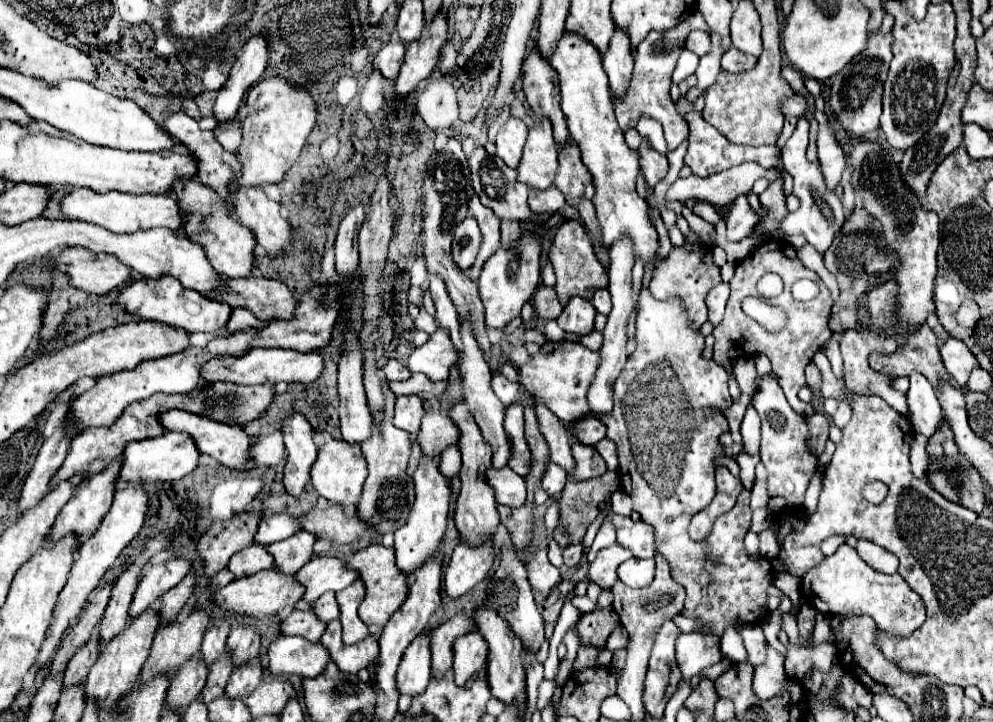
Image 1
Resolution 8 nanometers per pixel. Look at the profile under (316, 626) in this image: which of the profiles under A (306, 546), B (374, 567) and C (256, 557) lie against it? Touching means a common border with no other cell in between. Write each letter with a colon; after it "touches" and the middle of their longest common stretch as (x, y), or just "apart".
A: apart
B: apart
C: apart

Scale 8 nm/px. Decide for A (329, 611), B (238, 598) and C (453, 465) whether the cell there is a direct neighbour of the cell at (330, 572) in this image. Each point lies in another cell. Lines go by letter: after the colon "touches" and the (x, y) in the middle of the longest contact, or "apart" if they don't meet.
A: touches (323, 594)
B: touches (300, 584)
C: apart

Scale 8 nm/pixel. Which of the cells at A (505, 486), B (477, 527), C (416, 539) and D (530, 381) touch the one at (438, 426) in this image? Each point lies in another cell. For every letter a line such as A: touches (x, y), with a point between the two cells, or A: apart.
A: apart
B: touches (456, 426)
C: touches (430, 455)
D: apart

